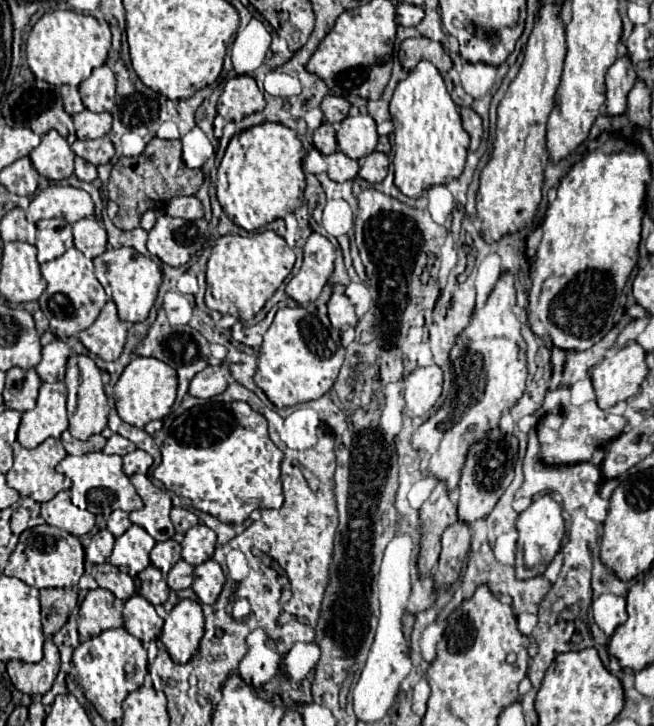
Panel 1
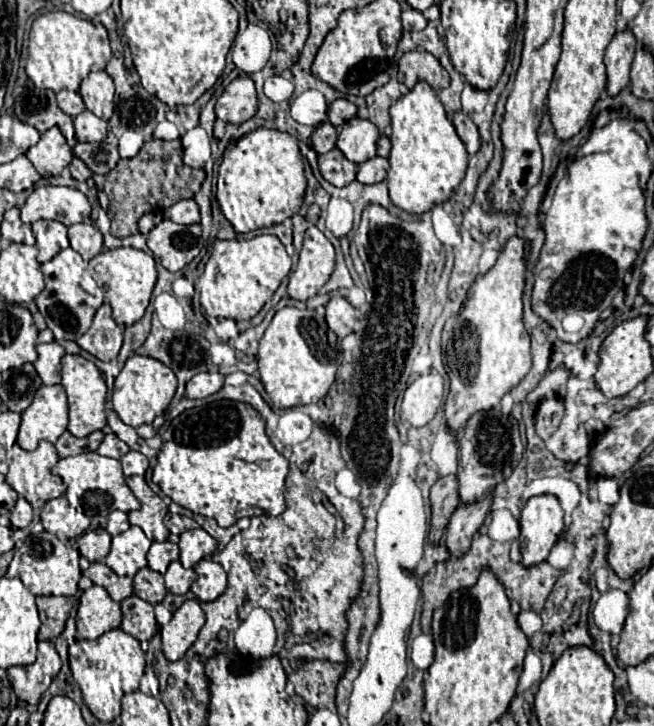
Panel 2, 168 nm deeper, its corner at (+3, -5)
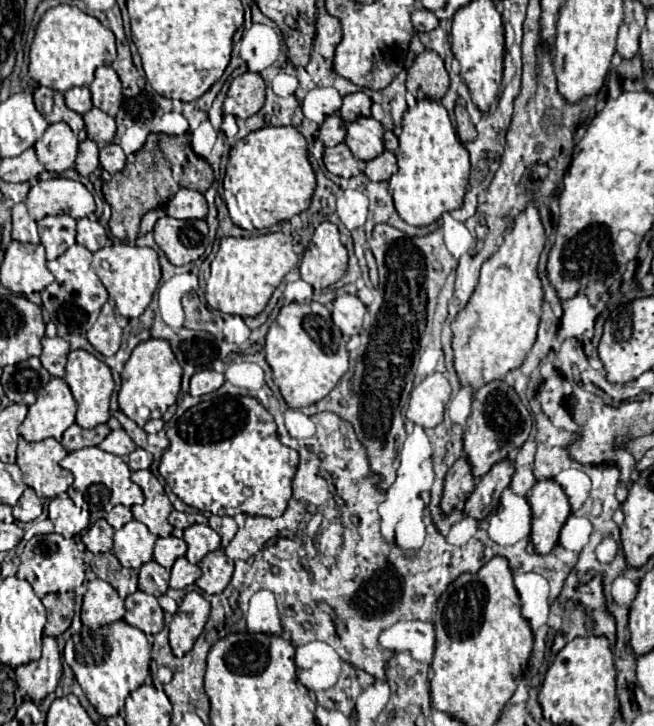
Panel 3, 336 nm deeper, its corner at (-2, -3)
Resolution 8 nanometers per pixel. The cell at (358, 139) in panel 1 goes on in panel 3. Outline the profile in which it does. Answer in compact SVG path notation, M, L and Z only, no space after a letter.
M358 118L348 126L346 146L352 150L356 160L372 160L384 152L384 128L374 118Z

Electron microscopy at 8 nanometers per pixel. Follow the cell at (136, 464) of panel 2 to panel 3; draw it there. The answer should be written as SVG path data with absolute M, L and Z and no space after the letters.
M136 448L128 458L126 458L130 470L142 470L142 468L150 468L152 464L152 454L146 452L144 448Z

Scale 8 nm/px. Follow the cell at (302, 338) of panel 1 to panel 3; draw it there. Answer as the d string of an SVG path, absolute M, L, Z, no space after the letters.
M292 302L282 306L278 318L270 324L264 345L274 382L290 408L304 408L320 402L348 370L346 340L334 326L330 310L318 302Z

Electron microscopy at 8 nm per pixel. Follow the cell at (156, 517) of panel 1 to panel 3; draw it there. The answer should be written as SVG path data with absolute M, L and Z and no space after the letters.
M150 470L132 472L132 480L142 488L146 500L142 506L132 506L133 518L146 524L148 530L156 536L170 536L172 526L168 524L168 516L174 510L168 496L164 494L164 486Z

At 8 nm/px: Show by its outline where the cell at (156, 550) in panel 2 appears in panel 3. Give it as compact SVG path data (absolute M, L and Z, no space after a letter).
M176 536L158 538L154 544L154 560L166 570L170 570L174 560L184 554L186 554L186 542L182 538L176 538Z

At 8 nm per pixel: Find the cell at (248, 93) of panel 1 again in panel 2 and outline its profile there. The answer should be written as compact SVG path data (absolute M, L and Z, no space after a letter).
M249 76L235 78L219 96L215 114L219 120L229 124L243 124L257 114L255 84Z

